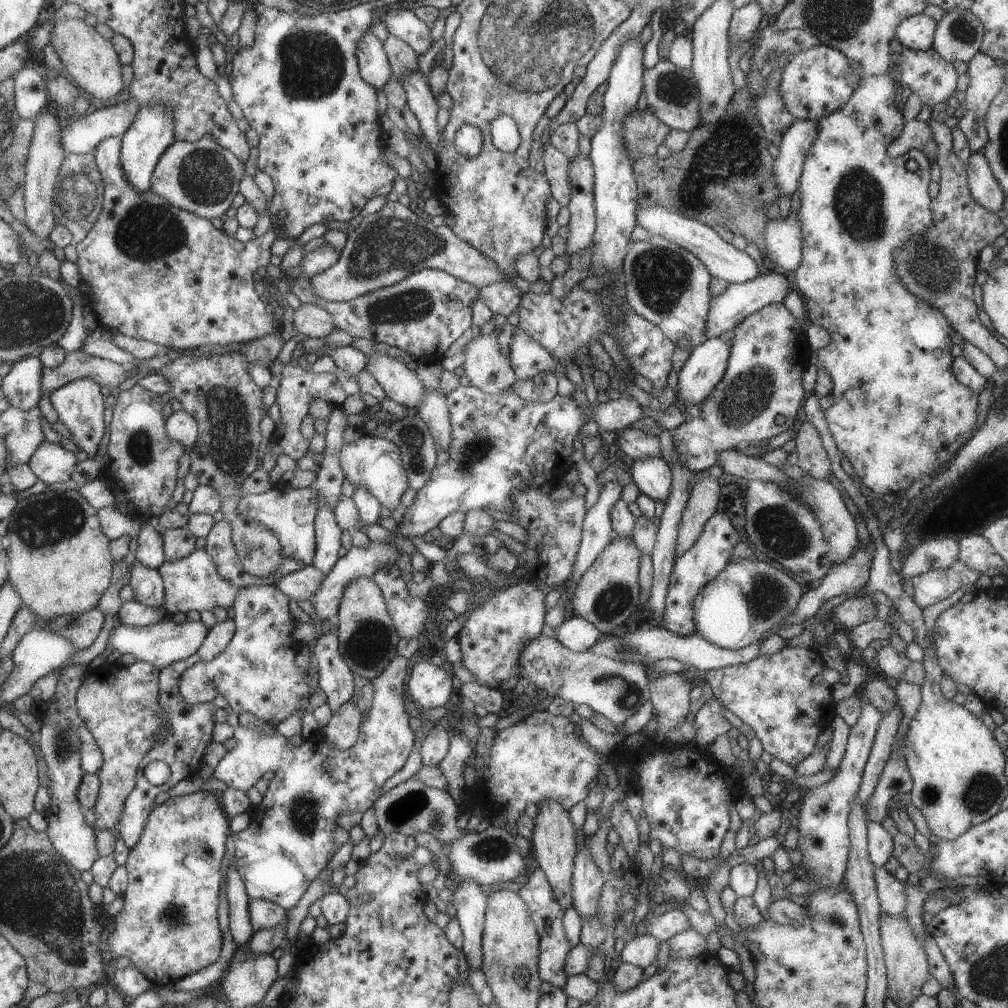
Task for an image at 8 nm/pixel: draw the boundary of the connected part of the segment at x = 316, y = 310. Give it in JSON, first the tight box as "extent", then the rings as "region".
{"extent":[294,303,337,339],"region":[[[302,303],[294,316],[295,332],[304,334],[312,339],[328,337],[337,329],[333,317],[319,305]]]}

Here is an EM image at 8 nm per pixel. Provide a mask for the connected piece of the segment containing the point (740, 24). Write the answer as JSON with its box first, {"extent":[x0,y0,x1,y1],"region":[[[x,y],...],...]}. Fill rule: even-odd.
{"extent":[729,1,764,48],"region":[[[757,1],[736,9],[729,29],[730,48],[737,43],[752,41],[758,33],[758,28],[764,16],[762,6]]]}

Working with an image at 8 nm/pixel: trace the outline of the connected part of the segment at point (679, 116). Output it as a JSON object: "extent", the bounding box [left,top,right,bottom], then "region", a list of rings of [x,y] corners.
{"extent":[643,60,700,133],"region":[[[660,60],[654,68],[646,69],[643,75],[643,92],[650,112],[666,124],[667,127],[692,133],[700,127],[700,96],[699,89],[691,70],[683,70],[672,64],[670,60]]]}

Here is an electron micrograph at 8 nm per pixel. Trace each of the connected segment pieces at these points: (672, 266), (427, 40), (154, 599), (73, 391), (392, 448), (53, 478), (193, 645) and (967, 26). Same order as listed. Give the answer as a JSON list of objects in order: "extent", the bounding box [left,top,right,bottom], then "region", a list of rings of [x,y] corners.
[{"extent":[621,235,712,352],"region":[[[653,235],[642,242],[631,241],[621,277],[629,306],[639,316],[656,324],[679,350],[692,352],[710,339],[707,321],[712,276],[698,256],[666,238]]]},{"extent":[382,8,433,56],"region":[[[390,8],[382,19],[391,35],[412,46],[418,56],[433,46],[431,27],[419,20],[411,9]]]},{"extent":[129,561,165,610],"region":[[[135,561],[131,566],[132,576],[129,586],[134,590],[135,601],[146,608],[160,610],[165,598],[163,579],[157,567]]]},{"extent":[50,377,105,459],"region":[[[87,377],[74,380],[50,393],[50,401],[59,420],[70,430],[74,443],[86,452],[90,459],[96,458],[105,434],[104,399],[100,384]]]},{"extent":[340,433,409,511],"region":[[[363,433],[361,438],[341,449],[340,465],[345,478],[354,488],[363,487],[376,496],[381,507],[392,511],[401,505],[402,495],[409,488],[409,481],[403,468],[400,450],[390,441]]]},{"extent":[28,442,79,485],"region":[[[42,442],[28,462],[34,475],[46,485],[67,483],[75,466],[79,463],[77,454],[68,452],[60,444]]]},{"extent":[109,618,209,671],"region":[[[164,618],[157,624],[148,627],[134,627],[121,623],[117,626],[116,631],[111,634],[109,644],[112,646],[113,650],[117,649],[122,654],[131,653],[137,657],[137,660],[148,662],[162,671],[174,662],[182,661],[193,656],[204,644],[204,638],[206,638],[208,632],[209,628],[201,620],[199,622],[188,622],[186,620],[183,624],[176,624],[171,618]]]},{"extent":[933,8,984,64],"region":[[[962,8],[945,12],[937,22],[933,48],[951,64],[969,63],[981,51],[984,38],[984,26],[978,16]]]}]

